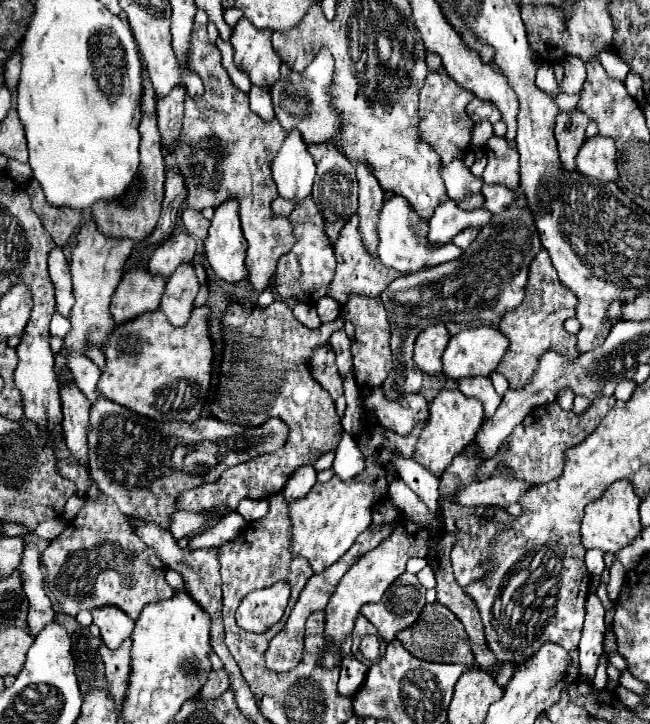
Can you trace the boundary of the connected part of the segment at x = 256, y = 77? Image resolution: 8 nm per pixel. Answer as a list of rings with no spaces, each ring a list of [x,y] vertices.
[[[242,17],[232,33],[234,61],[244,69],[252,83],[258,87],[270,89],[276,79],[280,79],[280,55],[274,51],[270,41],[270,29],[254,29],[254,25]]]

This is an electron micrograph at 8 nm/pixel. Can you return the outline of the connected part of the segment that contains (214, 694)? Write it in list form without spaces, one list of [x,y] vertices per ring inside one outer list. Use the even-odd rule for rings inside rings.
[[[212,671],[204,689],[200,691],[202,699],[218,699],[224,695],[224,691],[228,691],[228,675],[226,671]]]

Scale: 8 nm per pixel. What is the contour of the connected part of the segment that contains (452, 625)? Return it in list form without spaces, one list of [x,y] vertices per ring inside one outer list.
[[[438,601],[434,603],[426,603],[420,617],[416,619],[414,625],[410,625],[408,629],[400,631],[396,635],[396,639],[400,639],[400,643],[404,645],[404,649],[408,649],[412,655],[416,655],[418,659],[424,661],[432,661],[432,663],[462,663],[462,665],[476,665],[474,653],[468,647],[468,635],[464,633],[464,625],[460,625],[460,621],[456,619],[456,615],[440,605]]]

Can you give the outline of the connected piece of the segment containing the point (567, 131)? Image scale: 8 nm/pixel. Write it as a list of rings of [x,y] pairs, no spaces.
[[[580,111],[558,113],[556,117],[556,141],[560,151],[560,161],[564,169],[576,171],[576,153],[586,141],[586,127],[590,119]]]

